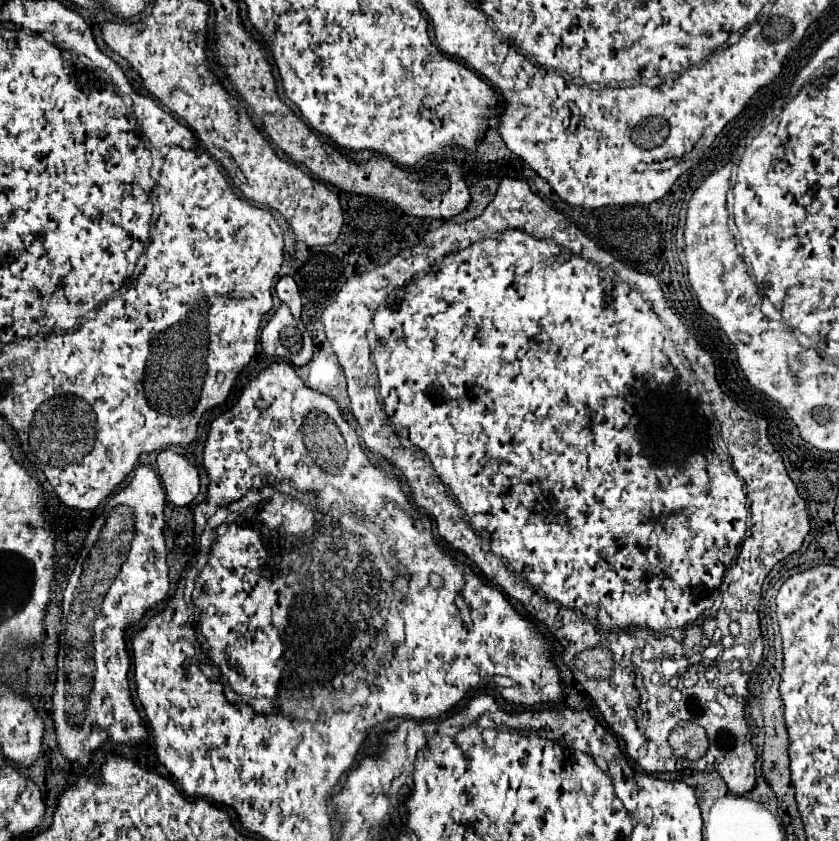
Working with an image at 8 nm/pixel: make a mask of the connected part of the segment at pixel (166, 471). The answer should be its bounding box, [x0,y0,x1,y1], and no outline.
[157,449,199,507]

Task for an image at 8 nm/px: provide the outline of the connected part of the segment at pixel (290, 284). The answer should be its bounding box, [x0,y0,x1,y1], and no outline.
[275,275,301,319]

